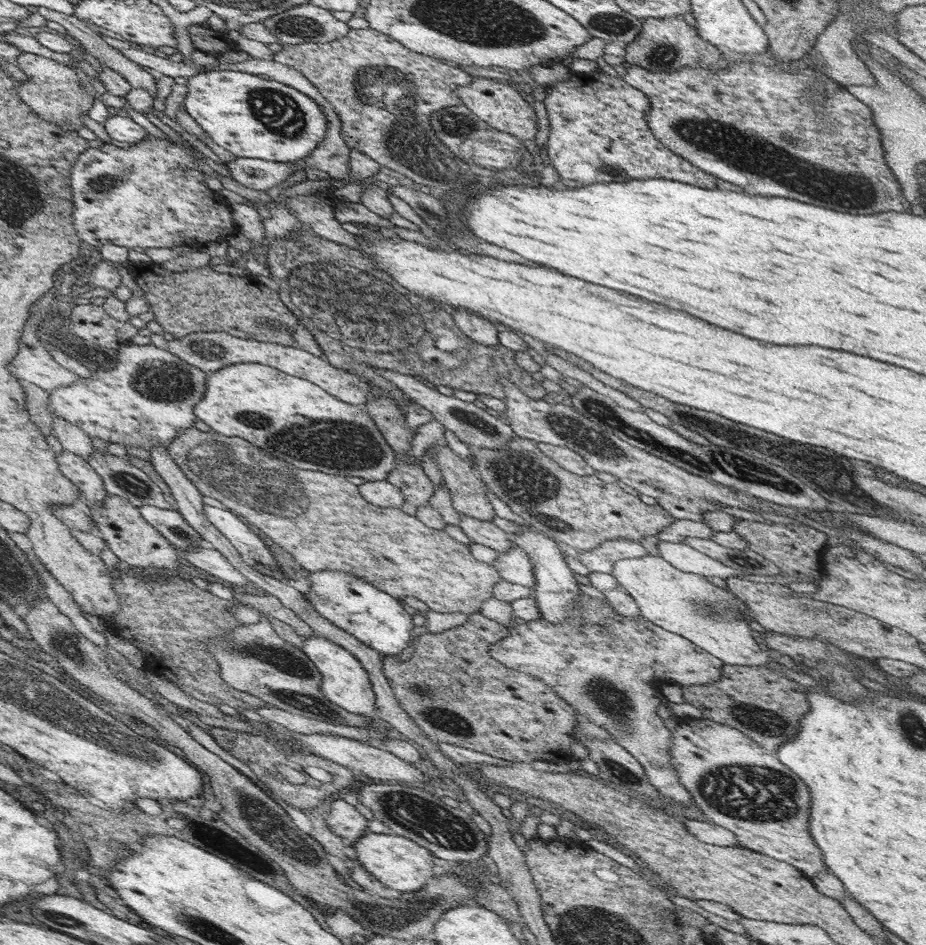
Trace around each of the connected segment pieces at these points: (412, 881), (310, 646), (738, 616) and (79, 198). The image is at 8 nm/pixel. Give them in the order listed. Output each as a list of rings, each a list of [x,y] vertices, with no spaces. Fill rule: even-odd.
[[[372,831],[366,832],[353,844],[355,860],[362,864],[366,872],[370,872],[375,880],[400,892],[418,892],[422,890],[439,871],[434,864],[434,855],[430,850],[422,848],[413,842],[395,836],[396,834],[379,834]]]
[[[315,633],[314,636],[305,638],[302,651],[320,669],[322,694],[330,702],[337,704],[344,710],[348,710],[348,712],[360,714],[360,716],[366,716],[366,718],[372,718],[374,714],[377,714],[376,695],[374,695],[368,673],[364,670],[360,661],[352,656],[348,650],[344,650],[338,644],[334,644],[334,642],[330,642],[330,640],[326,640]]]
[[[649,553],[642,558],[624,558],[614,562],[612,575],[618,580],[620,586],[628,590],[628,594],[636,601],[636,605],[646,621],[653,622],[656,626],[674,634],[684,636],[696,646],[724,661],[725,665],[758,666],[764,665],[770,660],[768,652],[762,650],[752,636],[752,628],[745,620],[744,612],[752,617],[752,610],[734,594],[723,589],[721,581],[698,574],[682,572],[674,568],[660,556]]]
[[[147,134],[147,138],[136,142],[136,144],[129,143],[127,145],[118,146],[106,145],[104,144],[99,148],[90,148],[86,152],[82,152],[78,156],[78,160],[74,163],[71,168],[71,181],[70,186],[72,188],[73,196],[73,227],[75,232],[79,233],[80,240],[88,242],[90,246],[95,249],[104,246],[104,244],[116,244],[116,246],[126,246],[129,249],[136,248],[172,248],[172,246],[186,245],[189,247],[201,247],[207,245],[213,245],[216,241],[223,242],[225,237],[233,235],[234,233],[240,231],[239,227],[233,226],[231,211],[228,202],[221,195],[220,192],[214,192],[209,190],[205,186],[206,174],[202,172],[197,164],[197,161],[203,162],[203,159],[196,156],[196,148],[194,148],[194,153],[187,151],[179,151],[180,145],[178,142],[172,140],[172,144],[166,141],[161,141]]]

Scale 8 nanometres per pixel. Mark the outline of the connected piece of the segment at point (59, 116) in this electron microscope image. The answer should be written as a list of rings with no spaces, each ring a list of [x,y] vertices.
[[[21,52],[14,60],[24,72],[24,80],[16,83],[16,92],[20,94],[20,100],[24,100],[24,104],[30,105],[42,119],[60,126],[66,132],[77,133],[86,128],[82,116],[88,114],[95,100],[88,92],[84,92],[83,87],[77,86],[79,79],[74,68],[29,52]]]

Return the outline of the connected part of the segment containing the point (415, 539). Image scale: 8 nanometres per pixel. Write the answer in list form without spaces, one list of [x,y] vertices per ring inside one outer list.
[[[180,430],[167,450],[202,494],[220,500],[236,515],[244,516],[248,524],[260,528],[260,532],[288,551],[305,570],[346,572],[394,598],[414,597],[422,601],[425,608],[438,613],[469,616],[478,613],[482,602],[493,596],[494,585],[503,580],[493,564],[477,560],[468,545],[455,540],[441,528],[434,530],[418,516],[408,515],[400,508],[370,504],[362,498],[359,488],[344,477],[295,468],[284,460],[276,460],[270,452],[260,450],[244,438],[218,432]]]

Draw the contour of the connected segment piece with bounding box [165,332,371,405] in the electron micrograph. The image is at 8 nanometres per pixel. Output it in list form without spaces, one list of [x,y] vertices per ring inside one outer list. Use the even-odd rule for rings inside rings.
[[[198,332],[190,333],[182,339],[166,342],[165,350],[206,374],[217,372],[224,366],[241,363],[266,364],[266,366],[272,366],[272,368],[278,368],[278,370],[290,374],[292,377],[308,380],[323,388],[327,394],[346,404],[363,405],[371,395],[368,383],[363,382],[362,379],[354,374],[335,368],[327,362],[326,358],[316,357],[304,350],[281,346],[272,342],[245,340],[244,338],[231,336],[231,334],[222,334],[222,332],[210,332],[210,334]]]

